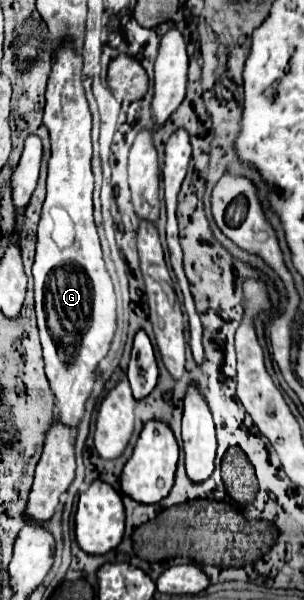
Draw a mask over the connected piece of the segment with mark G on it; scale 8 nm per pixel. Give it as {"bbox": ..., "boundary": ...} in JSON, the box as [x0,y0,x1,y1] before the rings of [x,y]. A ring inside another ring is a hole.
{"bbox":[32,44,116,430],"boundary":[[[64,44],[56,52],[56,62],[50,72],[44,108],[44,126],[50,130],[52,156],[48,162],[48,194],[42,208],[42,218],[38,224],[36,260],[32,266],[34,274],[34,308],[38,316],[40,342],[44,348],[46,378],[56,396],[54,416],[60,424],[78,430],[84,418],[84,406],[96,382],[96,368],[100,360],[108,354],[110,342],[116,332],[116,296],[112,288],[110,274],[106,270],[102,248],[92,218],[92,184],[94,176],[90,170],[92,142],[90,142],[90,110],[82,88],[82,56],[72,44]]]}

